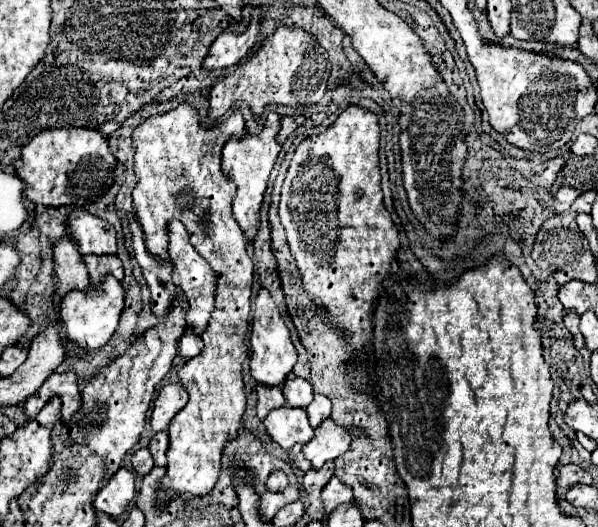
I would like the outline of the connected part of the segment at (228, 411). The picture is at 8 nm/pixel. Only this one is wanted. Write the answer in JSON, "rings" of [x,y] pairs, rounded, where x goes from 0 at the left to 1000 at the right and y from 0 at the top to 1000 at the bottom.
{"rings":[[[301,192],[288,211],[281,211],[281,214],[264,214],[264,218],[251,218],[247,226],[241,226],[227,245],[224,245],[224,252],[221,252],[221,279],[224,279],[224,328],[227,328],[227,351],[224,351],[224,359],[221,359],[221,381],[224,381],[224,400],[227,400],[227,416],[231,416],[231,423],[237,427],[237,438],[241,438],[241,461],[244,461],[244,469],[247,469],[247,476],[251,480],[258,480],[258,484],[264,484],[264,488],[271,488],[271,491],[281,491],[281,484],[278,484],[278,469],[274,469],[274,461],[278,461],[278,438],[274,438],[274,431],[281,427],[281,419],[284,416],[301,416],[308,427],[311,427],[311,435],[314,435],[314,442],[318,442],[318,450],[321,450],[321,465],[328,469],[328,476],[351,499],[351,507],[358,510],[358,518],[361,518],[361,598],[355,598],[355,613],[348,613],[348,620],[344,620],[344,632],[338,636],[338,647],[341,647],[341,662],[338,662],[338,670],[334,674],[328,674],[324,681],[318,681],[318,685],[311,685],[311,693],[301,700],[301,708],[298,708],[298,715],[301,715],[301,727],[308,731],[308,738],[314,742],[314,750],[318,750],[318,757],[314,757],[314,765],[294,784],[294,791],[284,799],[284,810],[281,810],[281,825],[284,825],[284,848],[281,848],[281,856],[278,856],[278,867],[281,867],[281,882],[278,882],[278,901],[268,909],[268,917],[264,917],[264,928],[261,928],[261,962],[264,966],[271,966],[271,962],[281,962],[284,954],[288,954],[288,947],[291,947],[291,939],[348,939],[355,928],[358,928],[358,920],[361,920],[361,913],[365,913],[365,905],[368,905],[368,894],[371,894],[371,860],[375,860],[375,848],[385,841],[385,837],[391,837],[395,829],[398,829],[398,814],[401,814],[401,803],[405,803],[405,787],[408,787],[408,776],[411,776],[411,746],[408,746],[408,727],[405,727],[405,685],[411,681],[411,670],[415,670],[415,662],[411,662],[411,655],[408,655],[408,636],[411,636],[411,624],[415,624],[415,602],[420,600],[420,567],[418,556],[421,556],[421,526],[425,526],[425,499],[421,499],[421,491],[415,488],[415,480],[411,480],[411,457],[408,457],[408,442],[401,438],[401,427],[391,419],[391,412],[388,412],[388,374],[395,370],[395,351],[388,347],[388,340],[381,340],[378,332],[375,332],[375,324],[371,324],[371,317],[368,317],[368,294],[371,294],[371,279],[375,279],[375,271],[381,268],[381,260],[385,256],[405,256],[408,252],[408,222],[405,222],[405,214],[401,214],[401,207],[391,207],[388,211],[388,218],[378,226],[378,245],[341,245],[338,241],[338,233],[334,233],[334,218],[331,218],[331,207],[321,199],[321,195],[314,195],[314,192]]]}

